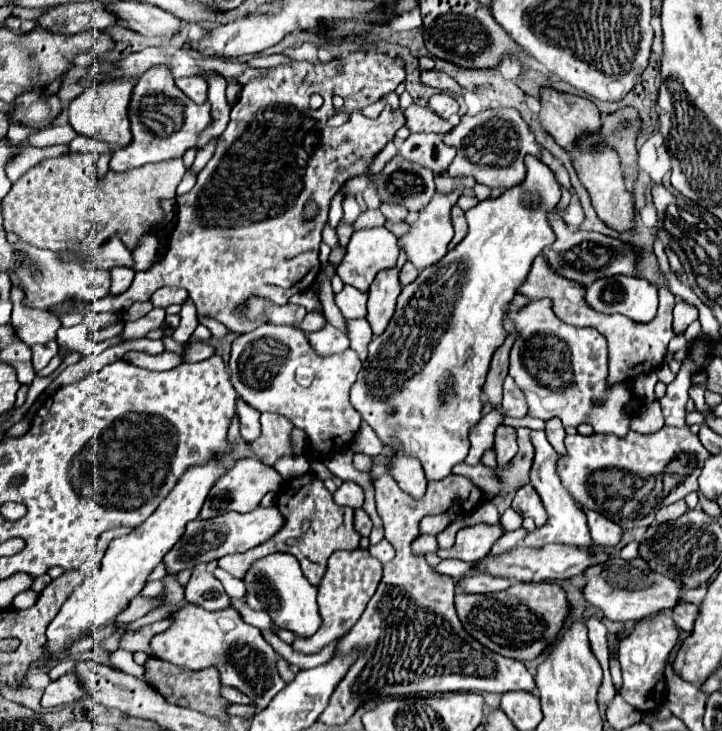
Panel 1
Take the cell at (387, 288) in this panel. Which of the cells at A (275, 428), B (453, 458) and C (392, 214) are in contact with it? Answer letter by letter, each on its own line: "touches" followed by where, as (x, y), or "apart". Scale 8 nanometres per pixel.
A: apart
B: touches (392, 315)
C: apart

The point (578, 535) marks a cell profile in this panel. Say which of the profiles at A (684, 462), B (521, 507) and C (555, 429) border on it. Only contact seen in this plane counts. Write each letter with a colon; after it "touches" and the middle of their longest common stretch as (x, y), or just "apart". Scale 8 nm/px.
A: touches (566, 487)
B: touches (540, 504)
C: touches (550, 443)

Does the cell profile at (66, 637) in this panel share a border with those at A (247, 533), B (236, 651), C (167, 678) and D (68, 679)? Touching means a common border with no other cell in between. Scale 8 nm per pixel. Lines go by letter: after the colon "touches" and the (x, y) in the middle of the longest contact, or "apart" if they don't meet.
A: touches (180, 537)
B: apart
C: apart
D: apart

